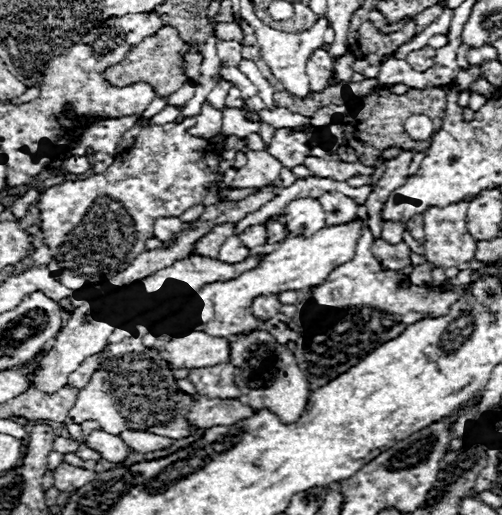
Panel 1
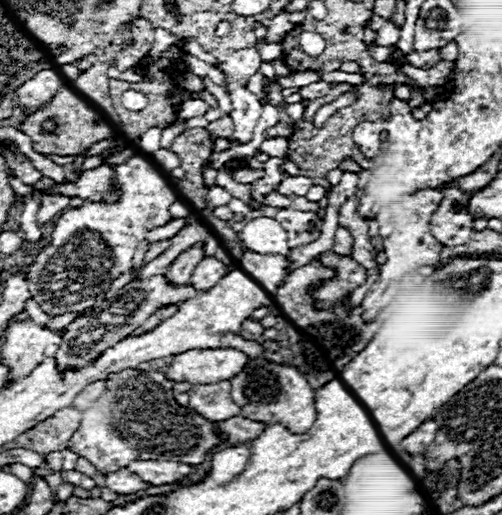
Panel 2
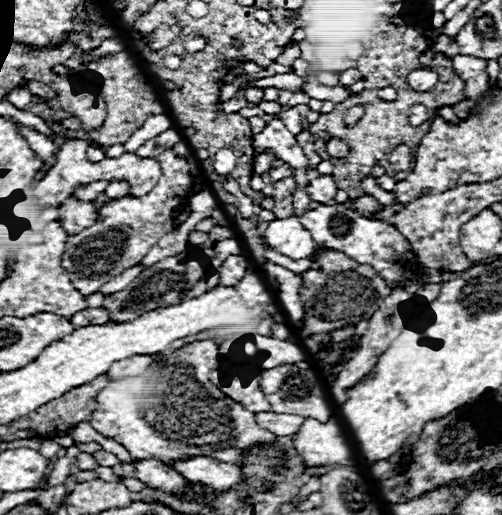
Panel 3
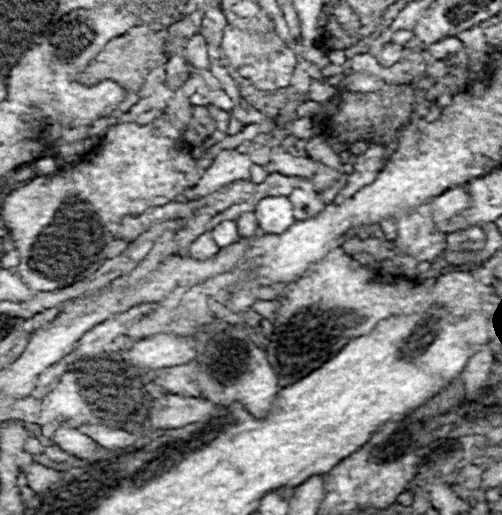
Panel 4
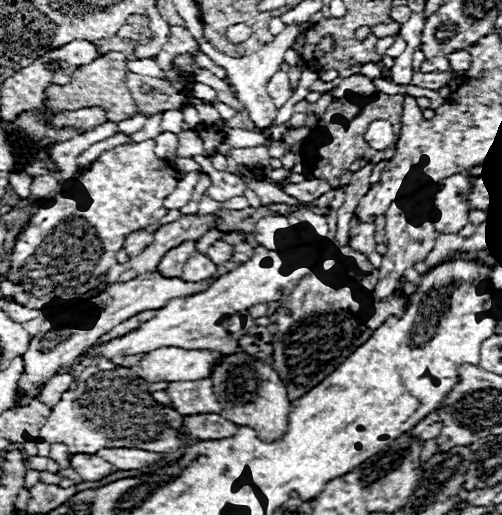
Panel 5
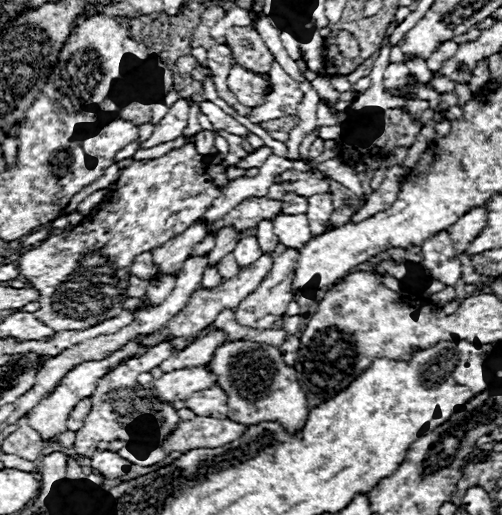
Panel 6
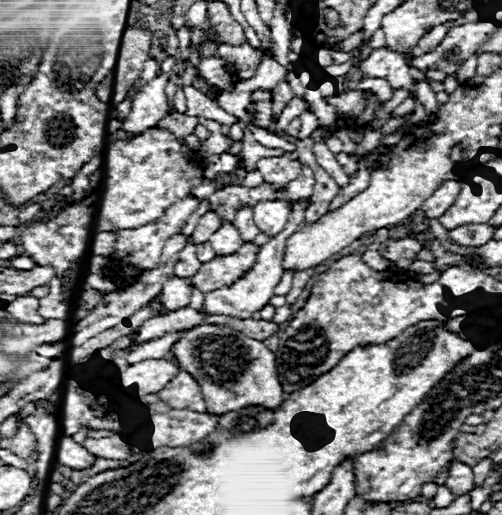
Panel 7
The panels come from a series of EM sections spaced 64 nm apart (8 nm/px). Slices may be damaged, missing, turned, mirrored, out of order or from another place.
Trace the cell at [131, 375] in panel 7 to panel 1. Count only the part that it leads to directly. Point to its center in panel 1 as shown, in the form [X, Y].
[195, 349]

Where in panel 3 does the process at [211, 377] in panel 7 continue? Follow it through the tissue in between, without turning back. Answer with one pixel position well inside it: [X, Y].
[306, 392]

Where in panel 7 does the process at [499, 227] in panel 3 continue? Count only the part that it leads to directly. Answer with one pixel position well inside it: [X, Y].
[444, 198]

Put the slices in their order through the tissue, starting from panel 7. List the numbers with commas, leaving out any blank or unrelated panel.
7, 6, 4, 1, 5, 2, 3

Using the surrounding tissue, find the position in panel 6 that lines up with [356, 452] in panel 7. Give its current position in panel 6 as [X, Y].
[377, 473]

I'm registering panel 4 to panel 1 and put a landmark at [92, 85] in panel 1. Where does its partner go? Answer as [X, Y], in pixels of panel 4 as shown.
[59, 86]

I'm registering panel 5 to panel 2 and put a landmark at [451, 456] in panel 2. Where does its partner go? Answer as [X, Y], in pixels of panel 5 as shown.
[455, 449]

